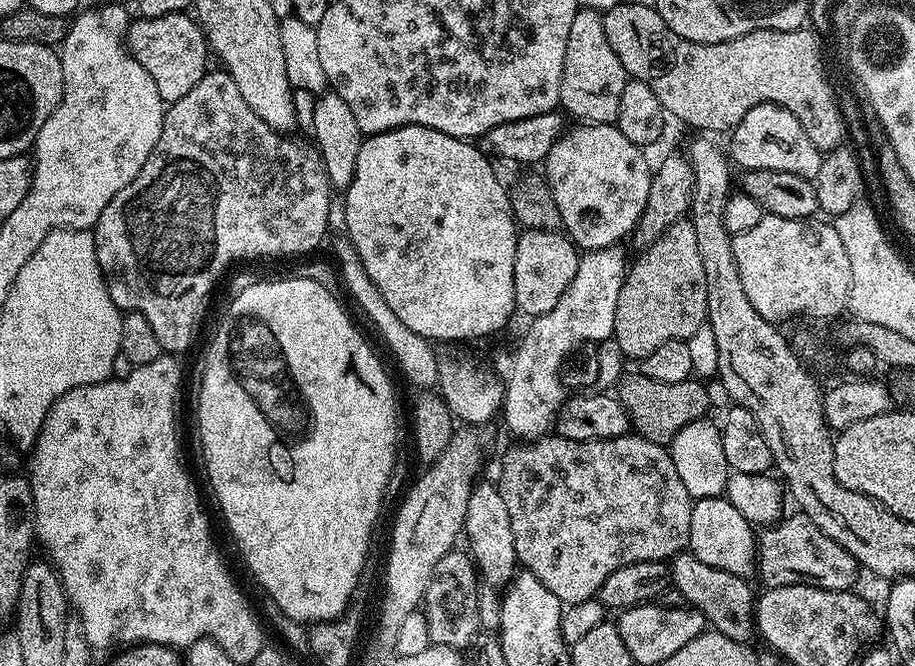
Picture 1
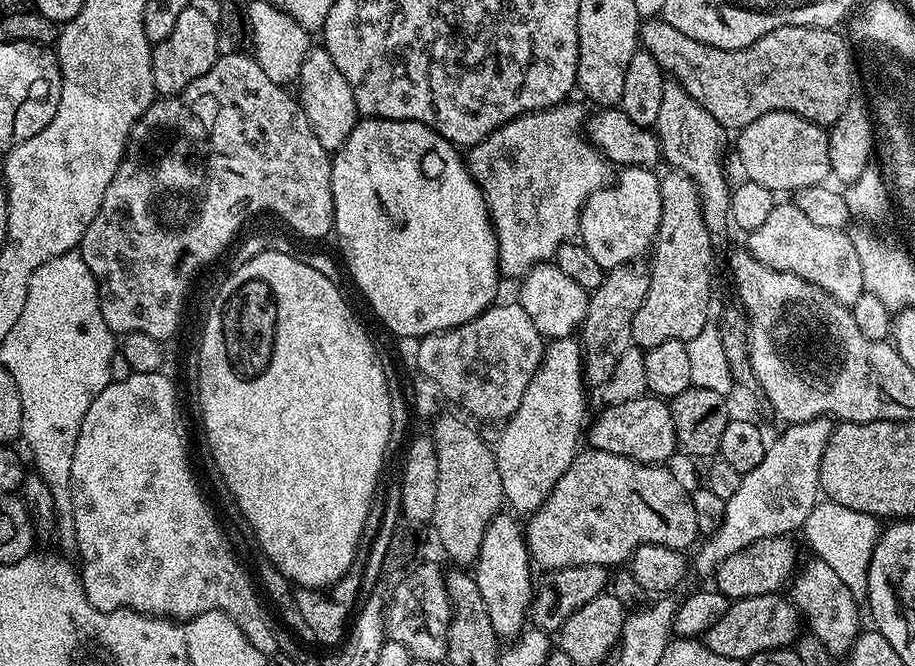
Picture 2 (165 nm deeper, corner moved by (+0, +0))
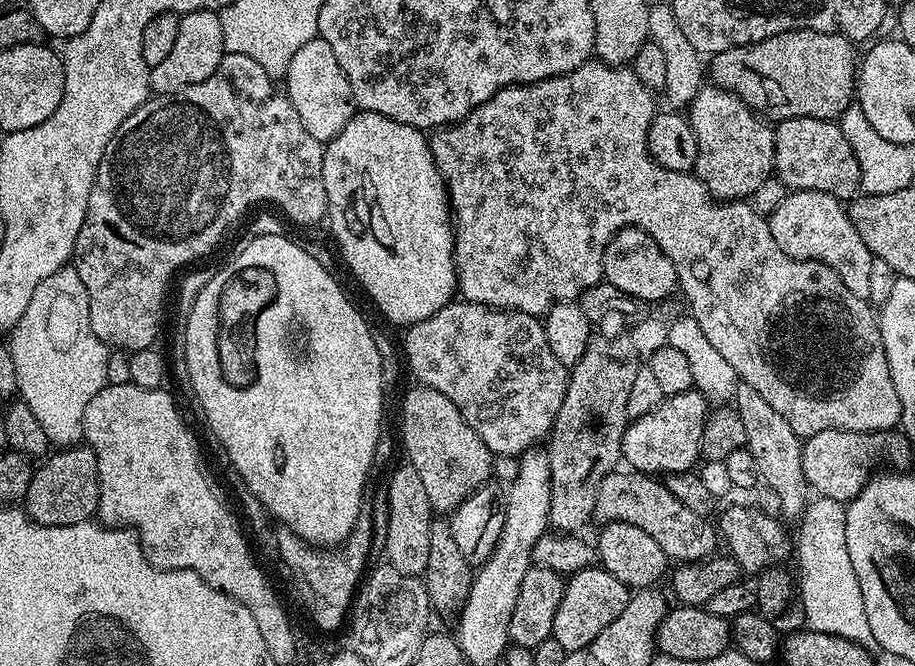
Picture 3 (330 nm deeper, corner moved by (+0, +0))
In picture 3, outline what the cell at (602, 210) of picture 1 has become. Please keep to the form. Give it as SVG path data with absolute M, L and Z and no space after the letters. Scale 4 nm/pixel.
M626 227L614 234L604 251L604 280L641 302L664 300L678 288L678 268L672 265L665 249L640 228Z

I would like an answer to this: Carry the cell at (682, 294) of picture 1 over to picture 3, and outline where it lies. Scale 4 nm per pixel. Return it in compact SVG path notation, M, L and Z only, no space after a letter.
M705 83L687 105L686 115L698 142L698 158L694 175L717 201L744 200L751 198L754 190L773 175L776 134L773 125L760 113L752 111L733 92Z

